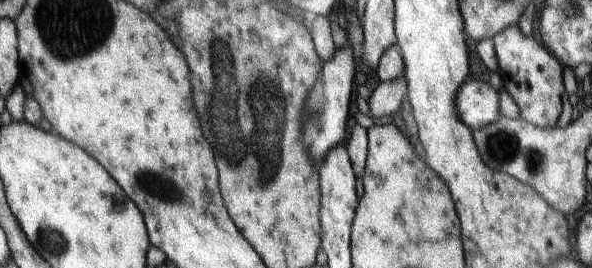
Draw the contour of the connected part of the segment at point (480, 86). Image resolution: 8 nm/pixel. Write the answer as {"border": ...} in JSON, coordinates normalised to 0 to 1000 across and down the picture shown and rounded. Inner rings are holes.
{"border":[[[809,295],[787,299],[767,373],[774,444],[796,489],[833,463],[845,422],[845,354]]]}

